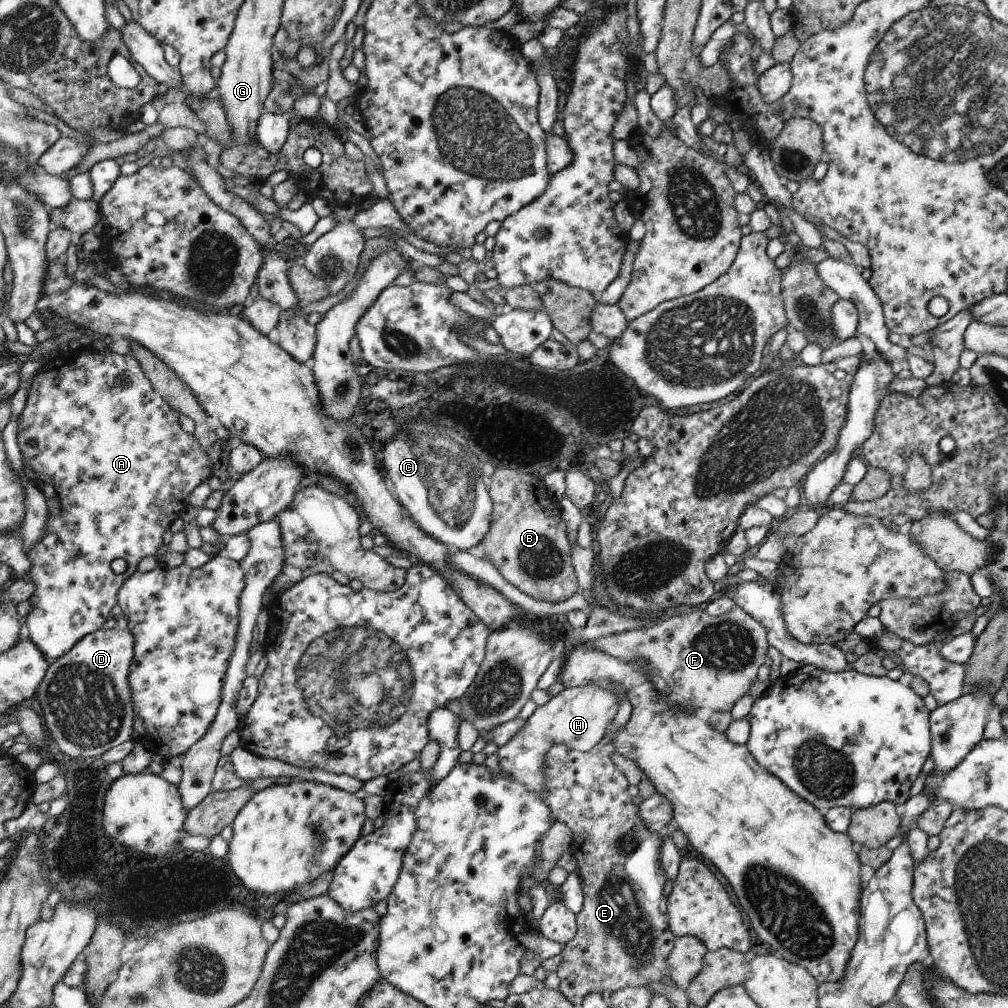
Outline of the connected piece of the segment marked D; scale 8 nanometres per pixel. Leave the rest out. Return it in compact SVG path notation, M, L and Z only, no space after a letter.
M103 627L81 638L68 653L49 663L48 672L35 694L44 712L47 732L55 751L62 751L72 758L100 757L115 746L132 741L133 711L130 672L135 658L136 638L132 632L117 628L105 630Z

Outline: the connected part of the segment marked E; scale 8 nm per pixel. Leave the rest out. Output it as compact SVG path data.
M554 745L548 752L545 758L545 791L544 801L548 808L552 811L555 820L566 823L573 832L573 841L569 846L569 852L576 857L577 873L581 878L582 890L584 895L582 910L577 914L577 933L572 940L569 940L562 949L562 960L557 967L556 974L560 978L559 990L564 993L564 996L574 1005L580 1007L585 999L585 996L590 993L600 993L604 990L614 992L626 987L646 987L648 984L658 984L662 982L666 976L669 976L668 955L674 948L676 936L672 934L666 917L660 911L662 900L668 889L664 886L667 881L667 874L661 863L661 844L662 835L649 831L643 825L642 819L638 816L638 805L634 805L632 797L628 795L628 780L626 775L618 769L614 762L610 759L607 753L594 750L588 752L577 751L564 745Z

